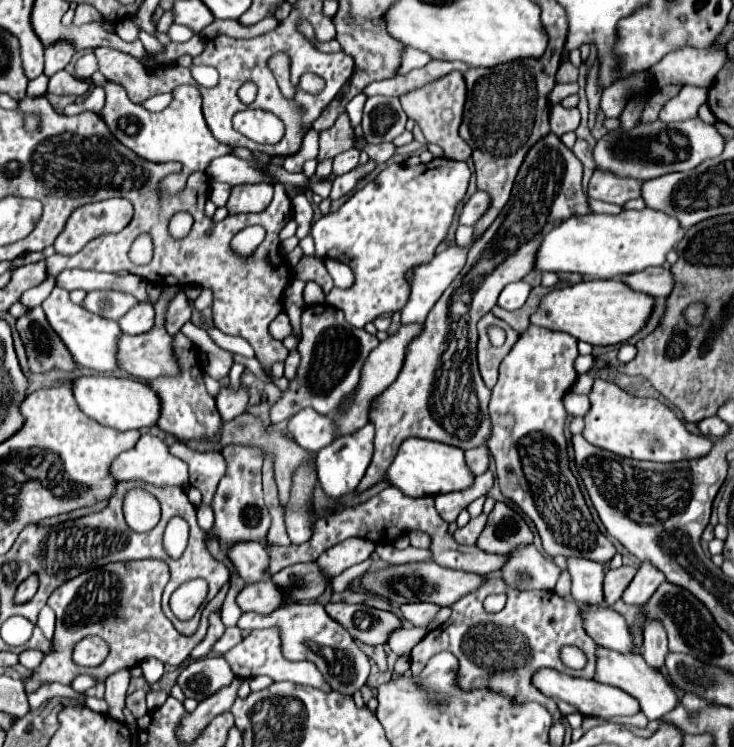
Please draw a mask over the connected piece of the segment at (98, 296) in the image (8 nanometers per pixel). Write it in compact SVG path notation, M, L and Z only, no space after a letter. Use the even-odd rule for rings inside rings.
M93 290L85 296L83 300L83 308L105 316L109 320L117 320L121 318L131 306L135 306L137 300L125 292L117 292L117 290Z

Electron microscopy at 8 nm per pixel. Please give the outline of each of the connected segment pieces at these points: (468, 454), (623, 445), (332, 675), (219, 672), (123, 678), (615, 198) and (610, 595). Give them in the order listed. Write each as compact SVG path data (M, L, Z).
M477 446L477 448L471 448L471 450L465 450L465 462L467 462L473 476L481 476L487 470L487 464L489 464L487 446Z
M595 380L593 392L589 394L591 408L585 414L583 436L605 450L635 460L653 462L679 462L709 454L713 442L701 434L691 434L677 414L655 398L637 398L625 394L617 384Z
M319 602L289 604L265 616L255 612L241 614L241 618L237 620L237 628L243 630L247 626L279 626L283 640L283 656L287 660L311 660L319 668L331 690L339 694L349 694L353 698L353 694L361 690L361 686L367 682L371 670L367 654L357 646L351 634L325 612Z
M209 656L209 658L195 660L187 668L183 668L177 684L181 686L187 698L195 698L201 702L209 698L209 694L221 690L221 686L229 686L233 678L235 674L231 672L223 656L215 656L215 658Z
M119 670L105 680L105 700L109 704L109 716L115 720L123 720L123 706L129 686L129 670Z
M595 170L589 180L587 194L591 198L623 206L627 200L641 196L641 182L633 178L617 178L613 174L603 174Z
M621 566L617 570L609 570L605 574L605 582L603 582L603 594L605 594L605 604L613 606L621 594L625 592L625 588L629 586L629 582L633 580L633 574L637 570L633 566Z

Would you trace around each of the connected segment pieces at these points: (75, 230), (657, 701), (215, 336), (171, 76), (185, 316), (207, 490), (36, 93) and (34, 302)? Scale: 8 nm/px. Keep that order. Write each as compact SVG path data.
M111 198L93 204L85 204L69 216L63 232L55 240L57 254L77 254L87 242L105 234L121 232L131 222L133 206L125 198Z
M597 648L597 666L595 666L595 676L593 680L601 682L601 684L609 684L615 688L621 688L623 692L627 692L629 696L633 696L639 706L641 712L647 716L647 720L659 720L663 718L667 712L671 712L677 704L677 694L673 690L673 686L663 678L661 672L651 670L641 654L621 654L621 652L613 652L609 648Z
M205 328L205 332L211 336L211 340L213 340L219 348L223 348L223 350L227 350L227 352L231 352L231 354L241 354L241 356L245 356L245 358L253 358L253 356L255 356L251 344L249 344L245 338L227 336L227 334L223 334L221 330L217 330L217 328Z
M95 48L95 56L99 60L99 72L105 76L108 81L117 82L123 86L128 97L133 103L141 104L149 96L171 92L175 86L181 84L197 84L189 72L189 68L181 68L177 64L167 64L167 66L157 66L157 68L145 68L137 58L113 50L113 48Z
M180 292L171 300L167 308L165 326L169 334L177 334L182 326L191 319L192 309L184 292Z
M177 440L169 452L189 466L189 482L201 490L203 502L211 504L215 488L226 472L226 462L218 452L195 452L185 442Z
M44 74L29 81L27 86L27 96L39 97L44 95L47 91L48 81L49 78Z
M47 276L47 280L45 280L43 284L39 284L37 288L25 290L25 292L21 294L19 302L21 302L23 306L27 306L27 308L39 306L39 304L49 296L49 292L51 292L51 288L53 288L53 282L55 282L55 278L53 278L53 276Z

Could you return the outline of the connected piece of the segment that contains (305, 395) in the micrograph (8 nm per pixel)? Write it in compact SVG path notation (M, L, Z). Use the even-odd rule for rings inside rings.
M329 304L307 306L301 316L301 330L303 330L303 338L297 346L301 354L301 364L297 368L293 382L289 382L289 388L269 408L269 424L279 424L283 420L289 420L293 414L297 414L307 406L311 406L319 414L331 416L339 406L341 398L353 392L353 388L359 382L359 374L365 358L379 344L377 336L371 336L365 330L351 326L341 314L341 310Z

